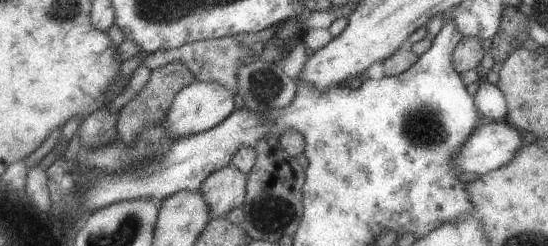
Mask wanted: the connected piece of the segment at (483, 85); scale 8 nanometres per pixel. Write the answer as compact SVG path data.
M481 81L473 95L475 107L484 122L499 122L505 120L507 108L506 101L496 85Z

